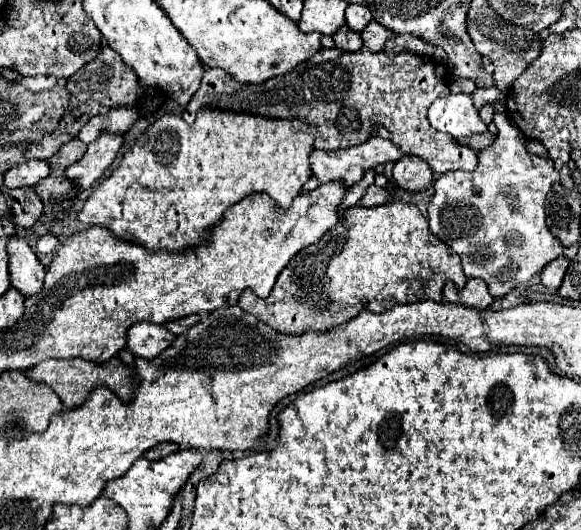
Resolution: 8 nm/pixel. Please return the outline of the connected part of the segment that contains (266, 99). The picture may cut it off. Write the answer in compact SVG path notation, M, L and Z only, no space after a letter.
M363 47L361 51L357 51L357 53L341 53L339 49L321 49L321 51L319 51L319 53L315 53L311 59L307 59L307 61L305 61L305 63L301 63L301 65L297 65L291 73L285 73L285 75L279 75L279 77L267 79L267 81L257 83L257 85L255 85L255 83L239 83L239 81L235 81L233 77L227 77L227 73L225 73L223 69L205 69L203 79L201 79L201 87L199 87L199 89L195 91L195 95L191 97L191 101L189 101L189 105L187 105L187 109L185 109L185 113L183 113L183 119L191 125L191 123L195 121L197 111L199 111L199 109L205 109L205 107L209 107L209 109L217 109L217 111L251 113L251 115L273 117L273 119L299 119L299 121L305 121L305 123L311 123L311 125L315 125L315 127L317 127L317 133L319 133L319 135L315 137L313 147L315 147L315 149L327 149L327 151L331 151L331 149L345 149L345 147L353 147L353 145L361 145L361 143L365 143L367 139L371 139L373 127L375 127L375 125L381 125L381 127L385 127L385 129L393 135L393 143L395 143L399 149L405 149L407 153L417 153L417 155L421 155L421 157L429 163L433 171L437 171L437 173L445 173L445 171L453 171L453 169L465 169L465 171L471 171L473 167L477 167L477 151L457 145L449 135L437 133L437 131L429 125L429 121L427 121L427 109L429 109L429 105L431 105L435 99L445 97L445 95L449 93L447 83L445 83L443 79L437 79L437 77L435 77L435 73L433 73L433 69L435 69L435 63L433 63L433 59L429 59L429 57L421 57L421 55L413 55L413 53L399 53L397 57L385 57L385 53L369 53L369 49L365 49L365 47Z

